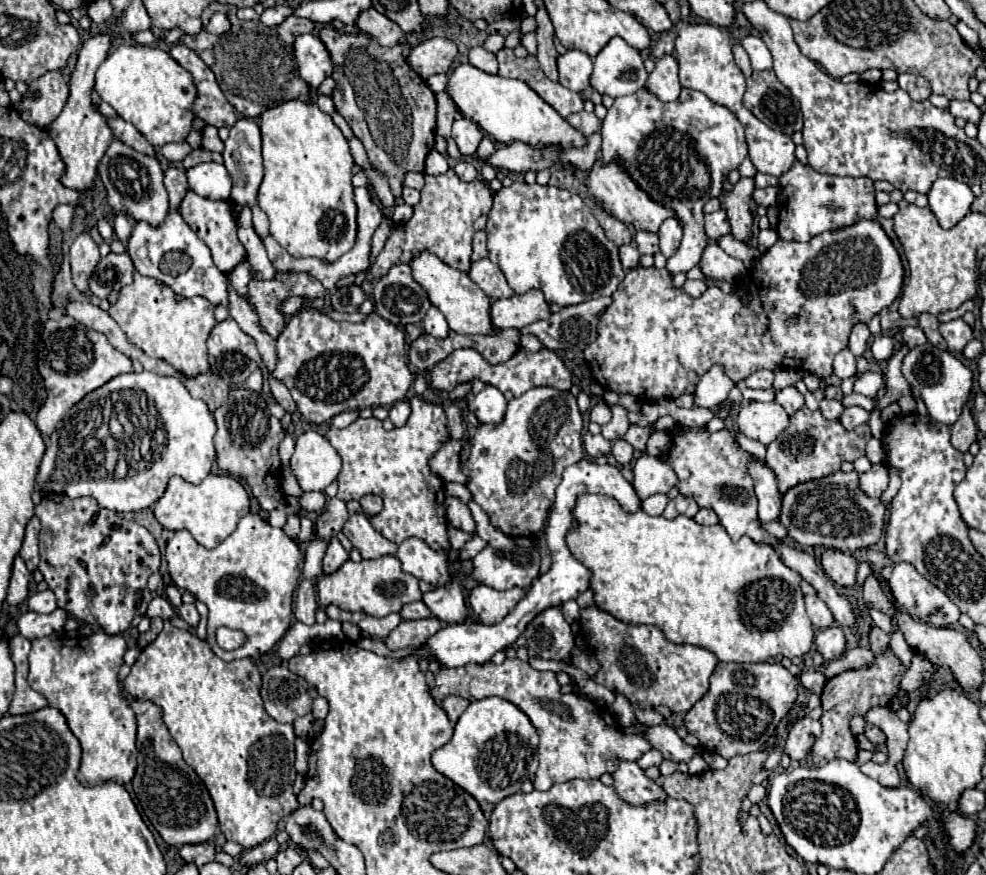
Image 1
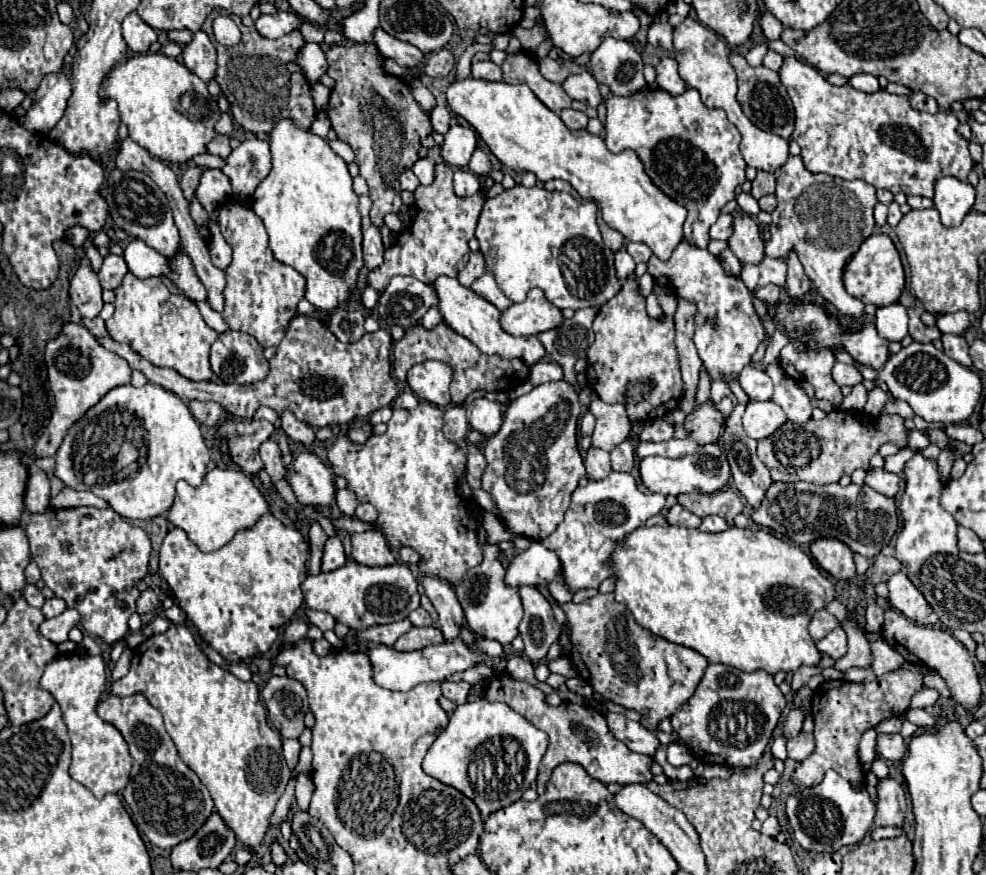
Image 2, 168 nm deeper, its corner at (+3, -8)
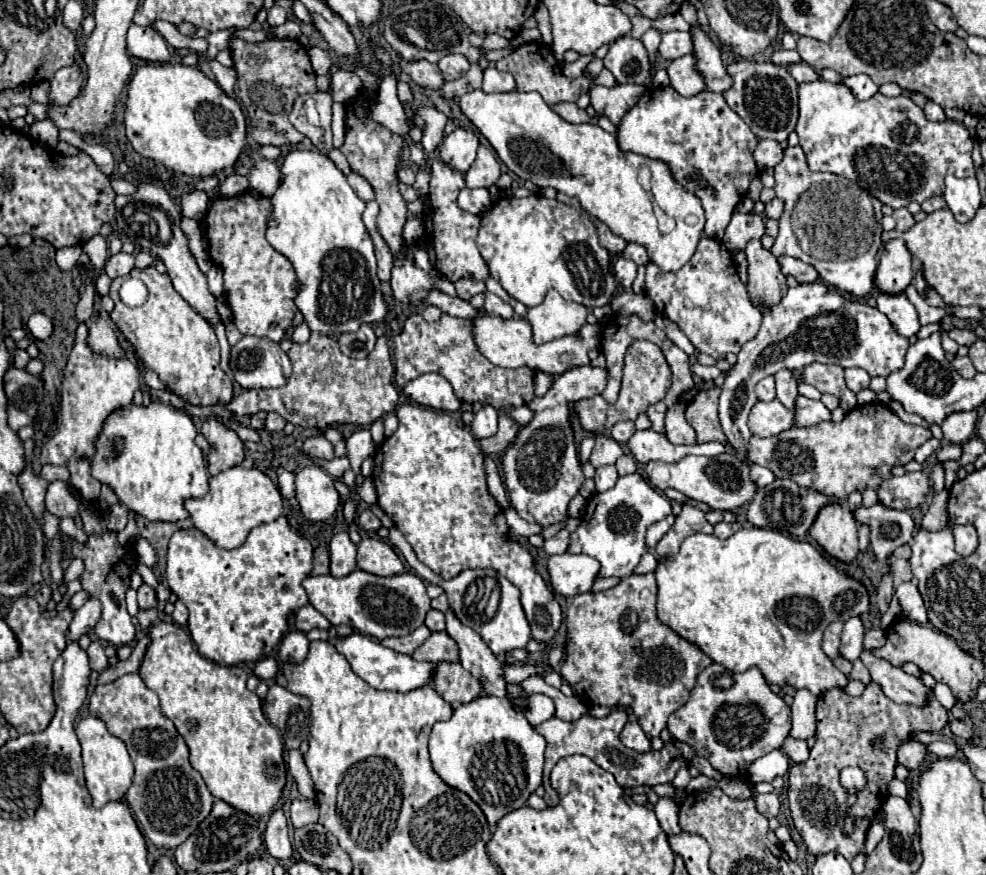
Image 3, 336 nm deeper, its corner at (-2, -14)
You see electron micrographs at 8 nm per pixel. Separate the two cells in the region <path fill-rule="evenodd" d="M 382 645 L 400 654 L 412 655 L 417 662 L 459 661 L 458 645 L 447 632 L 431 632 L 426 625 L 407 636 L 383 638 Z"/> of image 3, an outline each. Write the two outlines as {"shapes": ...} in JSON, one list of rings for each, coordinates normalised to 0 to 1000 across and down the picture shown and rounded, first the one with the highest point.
{"shapes":[[[[428,714],[422,718],[422,721],[416,722],[413,727],[400,727],[395,729],[388,729],[386,731],[387,737],[391,741],[400,743],[406,747],[417,749],[422,744],[422,741],[429,736],[430,731],[438,725],[437,720],[432,714]]],[[[451,721],[438,722],[417,749],[423,757],[446,758],[466,755],[465,737]]]]}

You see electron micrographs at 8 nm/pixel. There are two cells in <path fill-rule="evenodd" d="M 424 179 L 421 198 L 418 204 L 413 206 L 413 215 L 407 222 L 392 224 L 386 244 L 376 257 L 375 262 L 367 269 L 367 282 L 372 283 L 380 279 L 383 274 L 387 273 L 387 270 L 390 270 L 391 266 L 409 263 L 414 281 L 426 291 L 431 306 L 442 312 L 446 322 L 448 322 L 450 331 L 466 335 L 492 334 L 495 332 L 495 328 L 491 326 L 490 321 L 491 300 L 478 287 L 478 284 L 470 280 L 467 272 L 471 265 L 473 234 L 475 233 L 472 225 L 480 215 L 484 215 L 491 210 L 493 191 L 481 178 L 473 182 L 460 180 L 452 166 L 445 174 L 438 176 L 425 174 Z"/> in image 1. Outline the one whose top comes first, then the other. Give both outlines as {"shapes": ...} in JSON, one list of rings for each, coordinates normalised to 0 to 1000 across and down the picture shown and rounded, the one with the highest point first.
{"shapes":[[[[456,190],[451,199],[440,201],[431,199],[430,214],[427,215],[427,226],[419,235],[419,246],[413,254],[400,255],[396,261],[396,270],[385,290],[372,307],[372,322],[385,319],[388,313],[402,302],[415,301],[418,294],[433,287],[442,290],[448,299],[467,311],[475,311],[478,303],[480,267],[479,258],[487,248],[498,240],[500,218],[488,203],[480,208],[471,208],[465,203]]],[[[429,287],[415,299],[420,321],[432,333],[434,344],[448,357],[456,378],[473,383],[494,383],[502,379],[497,367],[498,343],[479,322],[475,312],[467,311],[448,299],[442,290]]]]}

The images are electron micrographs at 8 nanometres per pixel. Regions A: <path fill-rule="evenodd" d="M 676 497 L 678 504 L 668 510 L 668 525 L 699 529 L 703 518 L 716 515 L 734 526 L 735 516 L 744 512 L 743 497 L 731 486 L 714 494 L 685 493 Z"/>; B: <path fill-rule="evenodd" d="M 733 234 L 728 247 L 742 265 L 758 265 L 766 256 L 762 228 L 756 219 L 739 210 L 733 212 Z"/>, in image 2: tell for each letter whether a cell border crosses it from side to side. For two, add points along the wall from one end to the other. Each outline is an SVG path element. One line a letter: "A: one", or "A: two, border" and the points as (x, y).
A: two, border (678, 503), (685, 506), (701, 519)
B: one

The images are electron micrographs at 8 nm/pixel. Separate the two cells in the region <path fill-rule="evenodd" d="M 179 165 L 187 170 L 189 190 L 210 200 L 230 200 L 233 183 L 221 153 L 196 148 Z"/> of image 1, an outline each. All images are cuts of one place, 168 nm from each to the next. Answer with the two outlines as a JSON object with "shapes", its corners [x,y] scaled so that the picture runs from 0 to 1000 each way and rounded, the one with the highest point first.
{"shapes":[[[[203,168],[196,170],[192,176],[190,176],[187,183],[185,183],[185,186],[182,189],[186,191],[186,193],[192,194],[192,192],[200,190],[200,187],[206,187],[210,185],[226,186],[226,179],[224,175],[209,171]]],[[[210,185],[190,194],[192,217],[213,229],[233,229],[235,203],[227,186]]]]}

